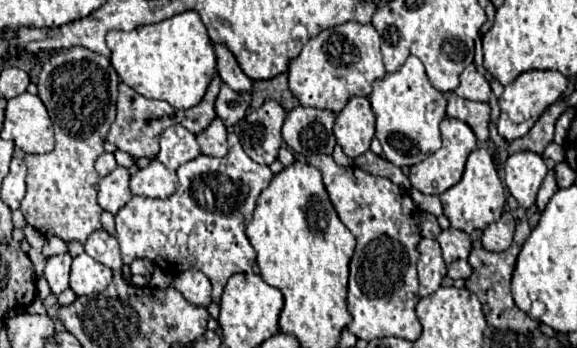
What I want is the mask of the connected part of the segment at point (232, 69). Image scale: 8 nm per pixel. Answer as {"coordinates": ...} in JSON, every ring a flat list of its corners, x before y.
{"coordinates":[[214,44,216,60,218,60,218,74,220,78,236,92,246,92,252,88,252,80,240,70,234,54,224,44]]}

